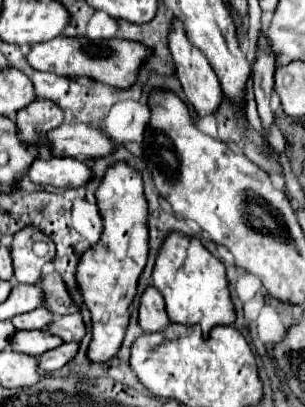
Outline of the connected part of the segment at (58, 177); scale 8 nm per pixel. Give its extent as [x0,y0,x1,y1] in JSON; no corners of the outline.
[27,158,91,188]

